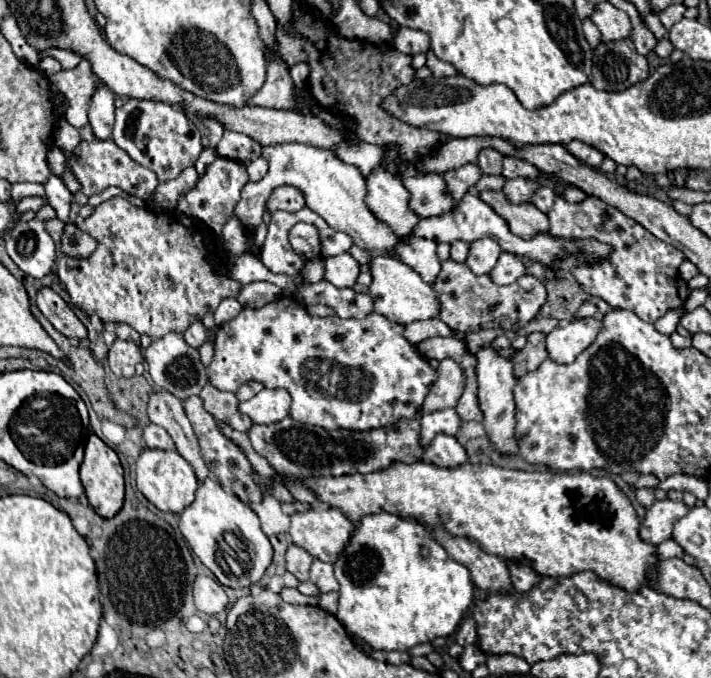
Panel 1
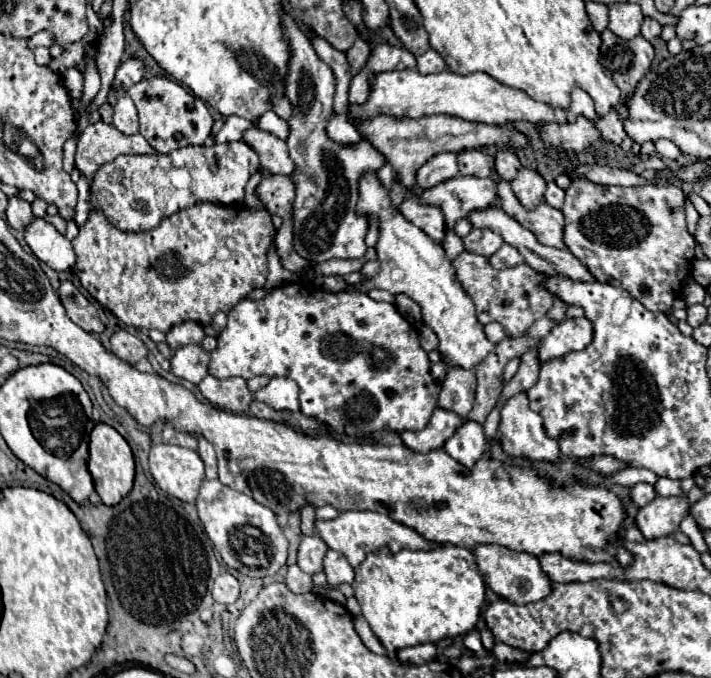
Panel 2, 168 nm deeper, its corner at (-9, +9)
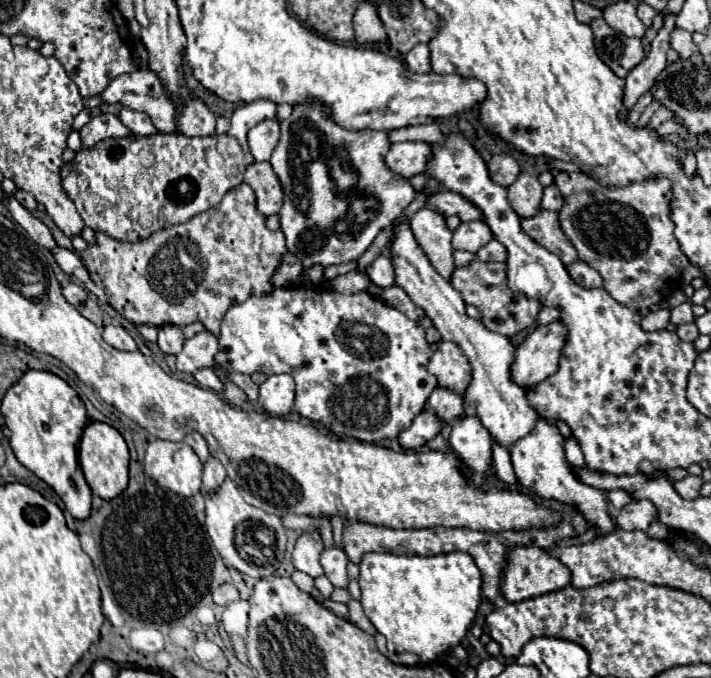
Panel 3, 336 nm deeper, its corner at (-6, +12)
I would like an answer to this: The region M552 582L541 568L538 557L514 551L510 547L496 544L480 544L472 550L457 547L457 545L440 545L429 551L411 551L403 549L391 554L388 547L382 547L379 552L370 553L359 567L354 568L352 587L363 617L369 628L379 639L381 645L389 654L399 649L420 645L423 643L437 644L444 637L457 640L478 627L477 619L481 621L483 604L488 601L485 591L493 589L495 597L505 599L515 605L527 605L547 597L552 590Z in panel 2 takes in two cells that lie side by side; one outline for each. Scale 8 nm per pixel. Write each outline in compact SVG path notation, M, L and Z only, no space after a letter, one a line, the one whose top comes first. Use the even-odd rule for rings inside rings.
M451 544L440 545L429 551L403 549L394 554L389 552L388 547L382 547L379 552L367 555L363 563L354 568L352 587L369 628L389 654L412 645L437 644L444 637L461 639L478 627L477 619L481 621L483 604L488 601L485 597L488 589L477 571L474 553Z
M480 544L472 548L476 562L477 571L481 575L487 589L497 593L495 597L505 599L515 605L527 605L537 602L547 597L552 590L552 582L541 568L538 557L525 553L524 551L514 551L510 547L496 544Z

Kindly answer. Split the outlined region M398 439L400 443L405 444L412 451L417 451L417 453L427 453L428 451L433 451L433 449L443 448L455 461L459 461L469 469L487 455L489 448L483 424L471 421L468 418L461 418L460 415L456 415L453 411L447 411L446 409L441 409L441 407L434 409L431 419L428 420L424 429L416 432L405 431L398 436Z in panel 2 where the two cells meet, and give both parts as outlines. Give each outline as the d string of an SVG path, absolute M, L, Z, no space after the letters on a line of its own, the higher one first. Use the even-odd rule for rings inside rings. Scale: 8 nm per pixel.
M436 407L424 429L416 432L405 431L398 436L398 439L400 443L405 444L412 451L417 451L417 453L441 449L447 439L453 436L459 426L464 423L464 420L453 411Z
M468 418L459 426L455 434L442 447L459 463L465 467L475 466L477 461L487 455L489 442L485 438L483 424L471 421Z

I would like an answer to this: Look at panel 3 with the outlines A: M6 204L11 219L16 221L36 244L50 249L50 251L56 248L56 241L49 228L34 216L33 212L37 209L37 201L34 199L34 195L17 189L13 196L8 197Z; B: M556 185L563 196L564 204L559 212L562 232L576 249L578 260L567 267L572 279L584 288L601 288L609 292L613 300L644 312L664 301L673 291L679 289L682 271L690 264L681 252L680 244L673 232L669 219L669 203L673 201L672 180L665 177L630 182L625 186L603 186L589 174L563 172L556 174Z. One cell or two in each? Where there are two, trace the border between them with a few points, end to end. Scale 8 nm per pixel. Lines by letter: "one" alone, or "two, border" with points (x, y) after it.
A: two, border (13, 194), (22, 204), (32, 212)
B: two, border (578, 259), (581, 259), (595, 269), (601, 278), (603, 286)

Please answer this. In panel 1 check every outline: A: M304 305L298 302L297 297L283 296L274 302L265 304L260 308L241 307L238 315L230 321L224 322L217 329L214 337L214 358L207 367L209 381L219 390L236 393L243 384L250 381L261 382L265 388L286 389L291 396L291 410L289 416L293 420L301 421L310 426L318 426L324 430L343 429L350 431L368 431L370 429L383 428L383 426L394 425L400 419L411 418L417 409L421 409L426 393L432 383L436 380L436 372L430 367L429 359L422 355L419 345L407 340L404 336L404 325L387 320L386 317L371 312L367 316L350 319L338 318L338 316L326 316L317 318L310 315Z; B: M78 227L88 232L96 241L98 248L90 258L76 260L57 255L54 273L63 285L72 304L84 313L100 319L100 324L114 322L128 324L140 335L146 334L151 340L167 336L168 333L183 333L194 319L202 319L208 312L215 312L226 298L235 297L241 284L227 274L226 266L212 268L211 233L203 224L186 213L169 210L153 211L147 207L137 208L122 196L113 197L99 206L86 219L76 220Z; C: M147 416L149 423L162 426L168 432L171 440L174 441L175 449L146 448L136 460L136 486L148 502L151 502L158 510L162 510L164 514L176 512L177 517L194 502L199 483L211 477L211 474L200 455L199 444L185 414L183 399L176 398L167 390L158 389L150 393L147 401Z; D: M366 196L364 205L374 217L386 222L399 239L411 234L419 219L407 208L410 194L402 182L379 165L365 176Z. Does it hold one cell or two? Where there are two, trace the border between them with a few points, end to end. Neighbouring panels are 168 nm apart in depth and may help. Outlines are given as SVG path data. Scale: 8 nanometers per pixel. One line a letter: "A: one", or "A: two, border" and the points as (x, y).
A: one
B: one
C: two, border (175, 448), (193, 468), (198, 483)
D: one

